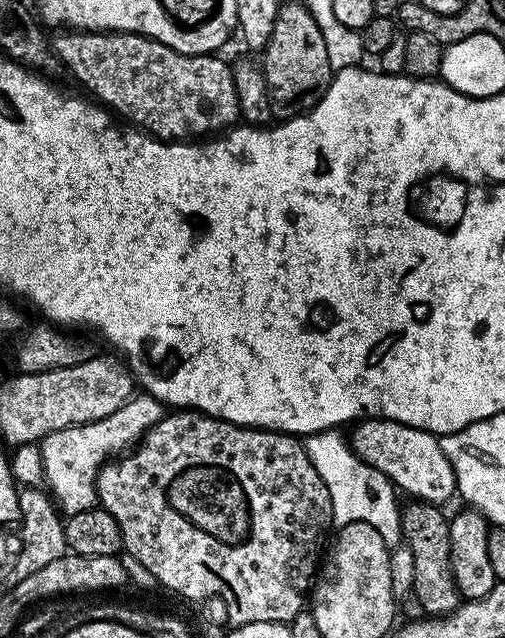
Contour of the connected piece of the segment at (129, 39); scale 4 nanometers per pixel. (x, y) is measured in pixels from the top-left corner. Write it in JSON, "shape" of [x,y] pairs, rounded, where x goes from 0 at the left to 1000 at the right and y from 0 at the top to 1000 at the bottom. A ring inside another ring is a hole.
{"shape":[[[147,44],[111,53],[117,55],[105,60],[109,86],[160,133],[172,135],[170,146],[190,147],[180,150],[226,174],[238,187],[265,194],[301,216],[321,216],[325,223],[378,219],[388,213],[418,213],[448,205],[475,190],[469,138],[461,132],[457,103],[442,99],[426,85],[372,85],[335,75],[309,60],[289,60],[283,53]]]}

